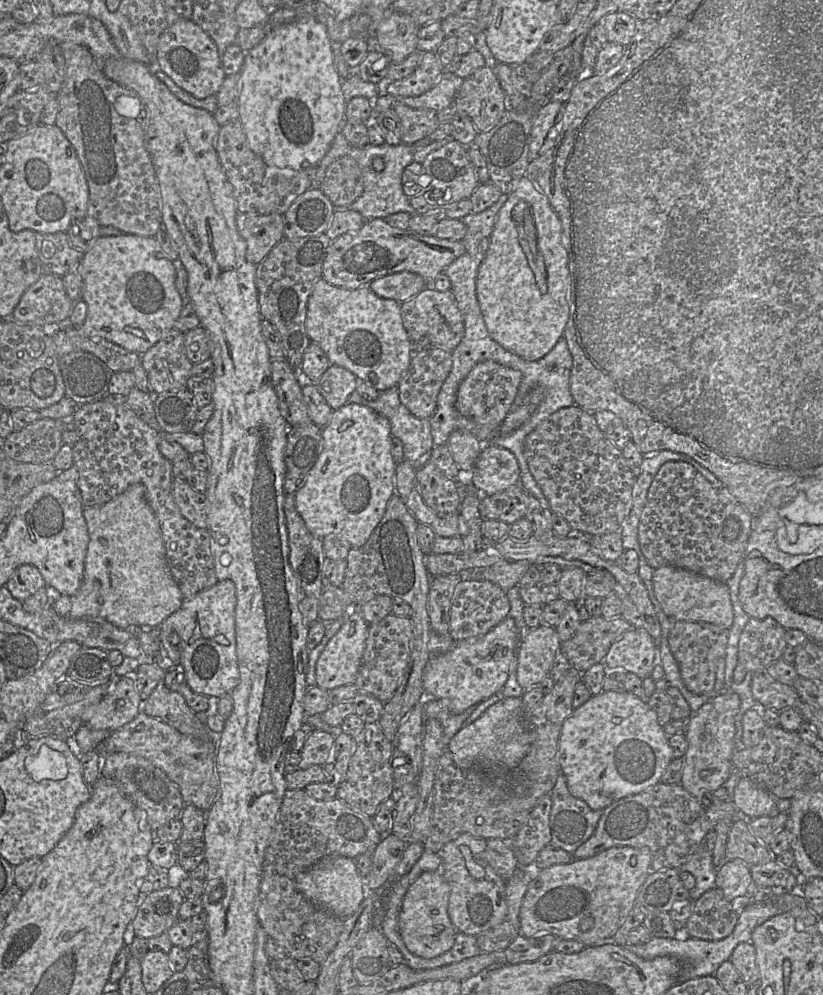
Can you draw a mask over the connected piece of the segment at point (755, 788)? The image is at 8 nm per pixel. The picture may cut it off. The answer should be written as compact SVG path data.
M741 777L734 789L733 802L750 819L779 814L775 798L750 779Z

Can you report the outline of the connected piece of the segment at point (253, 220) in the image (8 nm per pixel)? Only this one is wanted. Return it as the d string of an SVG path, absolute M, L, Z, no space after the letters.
M238 213L236 226L246 241L246 260L257 266L284 239L283 215Z

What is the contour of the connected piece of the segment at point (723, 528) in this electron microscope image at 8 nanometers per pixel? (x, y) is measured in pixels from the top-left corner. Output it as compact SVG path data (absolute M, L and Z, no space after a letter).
M683 461L664 463L654 476L638 525L638 541L648 564L657 569L674 566L710 579L726 582L744 558L752 530L753 516L725 488L714 487L691 464Z

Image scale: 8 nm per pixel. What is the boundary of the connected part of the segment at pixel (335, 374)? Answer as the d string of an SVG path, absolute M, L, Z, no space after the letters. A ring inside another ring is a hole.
M333 364L316 384L333 411L346 404L350 395L357 391L357 377L348 369Z

